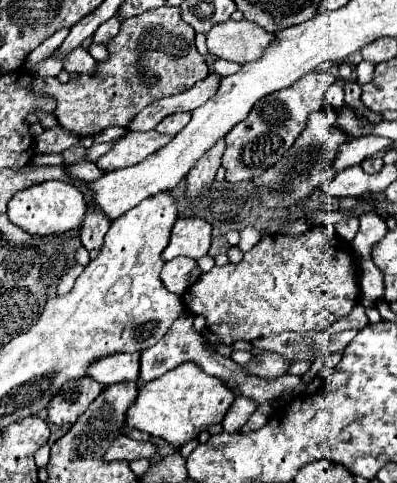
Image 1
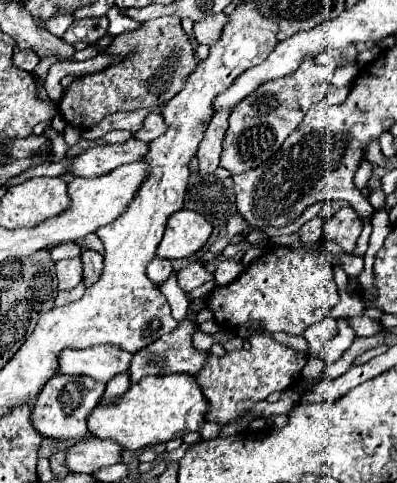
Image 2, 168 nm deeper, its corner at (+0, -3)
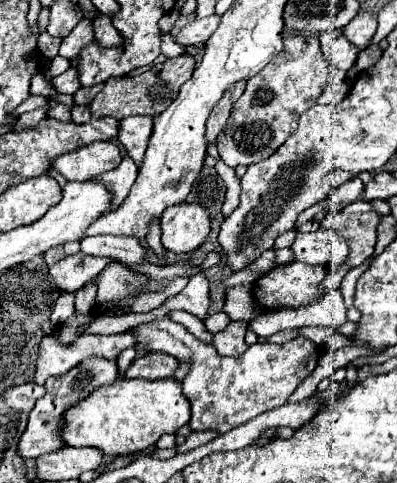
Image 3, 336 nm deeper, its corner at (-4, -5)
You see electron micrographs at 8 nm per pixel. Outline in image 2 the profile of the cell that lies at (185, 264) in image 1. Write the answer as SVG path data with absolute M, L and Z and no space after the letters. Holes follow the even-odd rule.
M155 258L155 262L151 262L151 264L147 266L147 276L149 276L157 286L163 286L173 272L175 272L175 270L173 270L171 260L163 260L163 258Z

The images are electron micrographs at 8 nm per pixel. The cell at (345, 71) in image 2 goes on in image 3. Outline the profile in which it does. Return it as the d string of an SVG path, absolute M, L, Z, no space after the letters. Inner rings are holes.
M359 12L343 30L345 38L355 46L363 48L377 30L377 16L373 12Z

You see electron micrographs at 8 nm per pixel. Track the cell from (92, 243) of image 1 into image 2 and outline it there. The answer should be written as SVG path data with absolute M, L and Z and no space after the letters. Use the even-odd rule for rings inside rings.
M83 250L81 262L83 262L83 278L85 278L85 284L91 286L93 282L97 282L99 274L101 274L103 256L97 250Z

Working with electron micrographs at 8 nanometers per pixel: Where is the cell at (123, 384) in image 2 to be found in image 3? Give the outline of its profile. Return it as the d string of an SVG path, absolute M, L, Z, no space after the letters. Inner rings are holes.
M131 346L131 348L127 348L127 350L123 350L121 354L119 354L119 358L117 358L117 364L119 364L119 376L125 376L125 368L135 360L135 346Z

